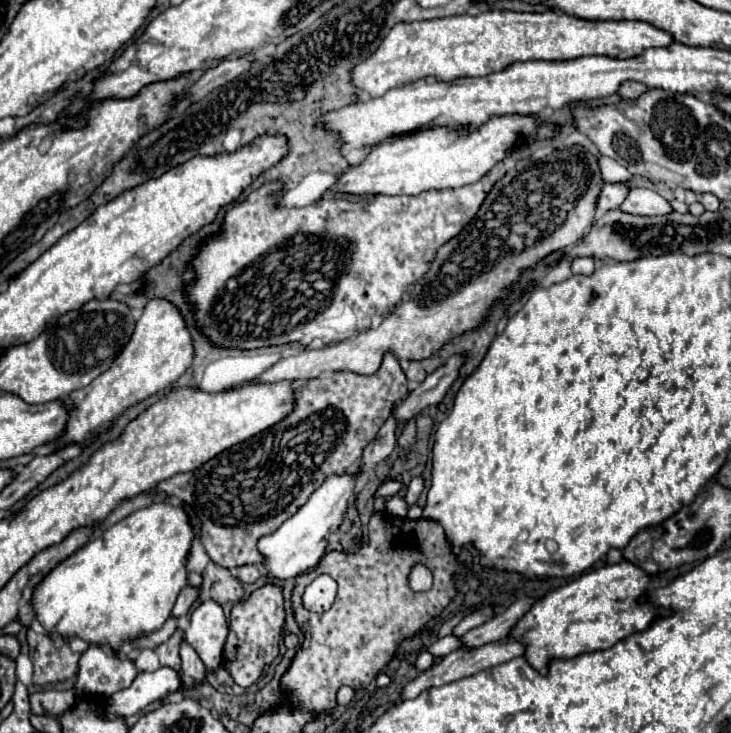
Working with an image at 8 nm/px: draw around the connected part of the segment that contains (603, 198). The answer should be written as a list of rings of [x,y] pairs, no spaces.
[[[614,183],[614,185],[602,185],[600,195],[596,199],[596,217],[606,213],[608,209],[618,209],[622,201],[626,199],[628,187],[624,183]]]

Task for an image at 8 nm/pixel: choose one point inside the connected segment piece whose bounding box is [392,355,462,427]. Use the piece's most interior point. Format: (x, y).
(430, 392)

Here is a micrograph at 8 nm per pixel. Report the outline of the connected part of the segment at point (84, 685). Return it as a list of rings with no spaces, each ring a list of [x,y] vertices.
[[[88,647],[80,657],[76,693],[78,697],[108,697],[130,687],[136,673],[132,661],[120,661],[114,655],[104,653],[102,647]]]

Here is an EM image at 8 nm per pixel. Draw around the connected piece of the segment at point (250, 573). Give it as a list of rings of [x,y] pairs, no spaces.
[[[244,565],[244,567],[238,567],[238,579],[242,583],[256,583],[260,577],[258,573],[258,567],[256,565]]]

